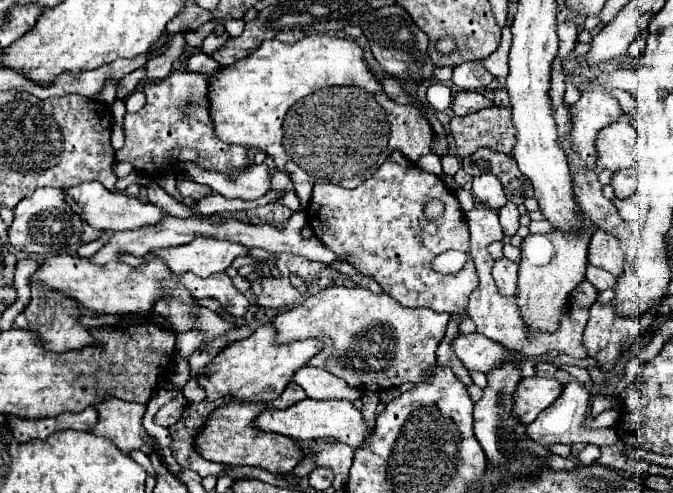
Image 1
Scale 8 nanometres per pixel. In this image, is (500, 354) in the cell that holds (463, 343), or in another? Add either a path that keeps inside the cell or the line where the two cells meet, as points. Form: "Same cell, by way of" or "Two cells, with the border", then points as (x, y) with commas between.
Same cell, by way of (490, 347)

